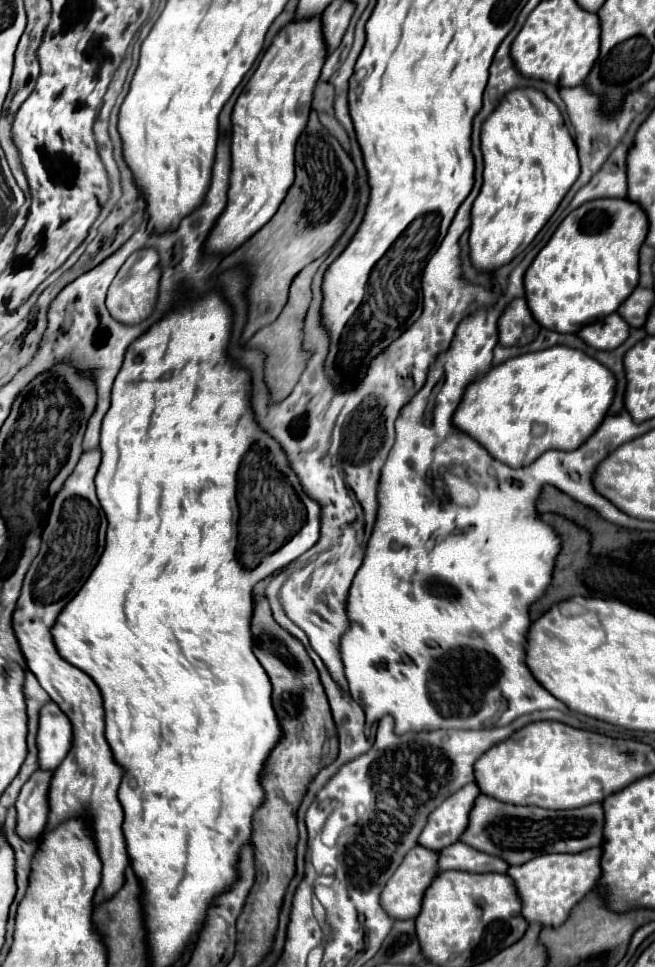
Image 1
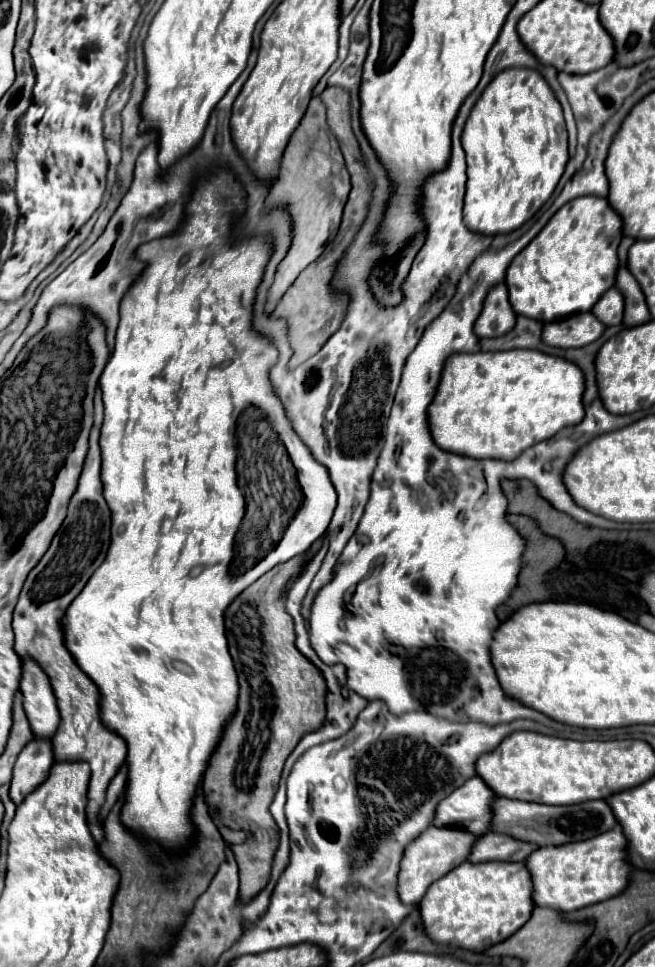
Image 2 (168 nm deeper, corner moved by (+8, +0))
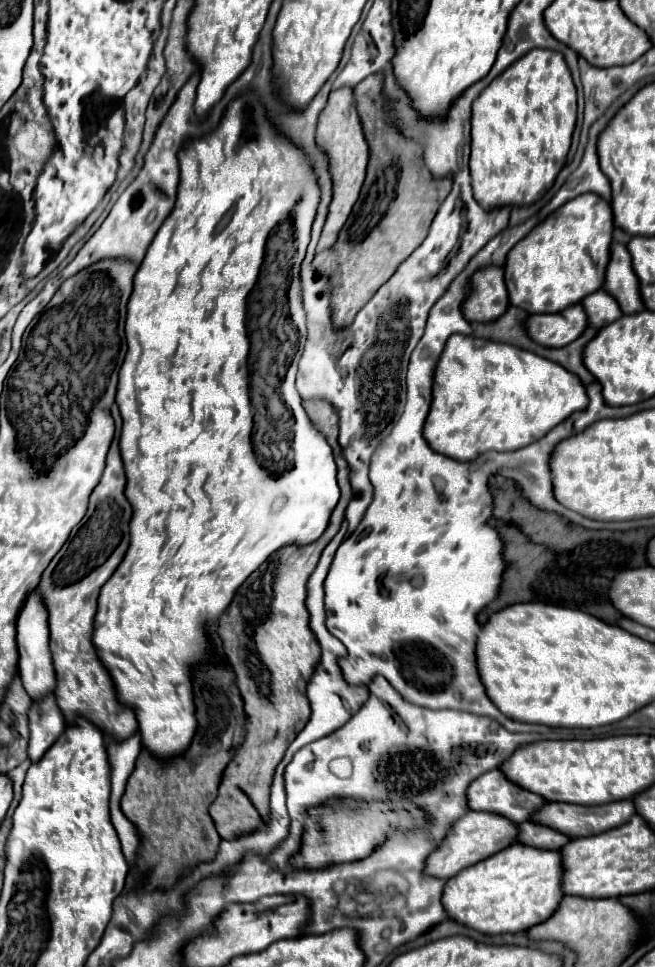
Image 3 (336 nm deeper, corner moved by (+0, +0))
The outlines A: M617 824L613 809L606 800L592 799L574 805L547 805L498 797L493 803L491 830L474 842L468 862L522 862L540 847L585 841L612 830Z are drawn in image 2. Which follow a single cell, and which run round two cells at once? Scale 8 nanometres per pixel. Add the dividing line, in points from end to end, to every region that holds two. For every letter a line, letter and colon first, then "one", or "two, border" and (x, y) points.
A: two, border (490, 830), (507, 833), (512, 837), (529, 841), (539, 847)

